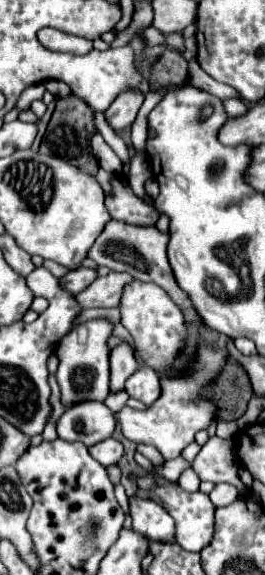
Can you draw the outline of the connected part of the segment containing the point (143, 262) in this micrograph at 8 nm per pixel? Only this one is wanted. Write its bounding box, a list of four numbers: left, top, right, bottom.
[89,220,201,328]

